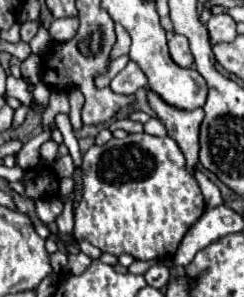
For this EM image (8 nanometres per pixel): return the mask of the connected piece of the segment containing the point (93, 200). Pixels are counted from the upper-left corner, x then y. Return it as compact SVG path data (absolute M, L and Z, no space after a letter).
M146 132L128 134L124 140L112 138L104 146L92 146L82 164L82 198L74 212L74 238L88 240L102 252L120 256L132 254L136 260L172 258L188 228L204 214L204 198L196 178L188 172L176 140L150 136Z

